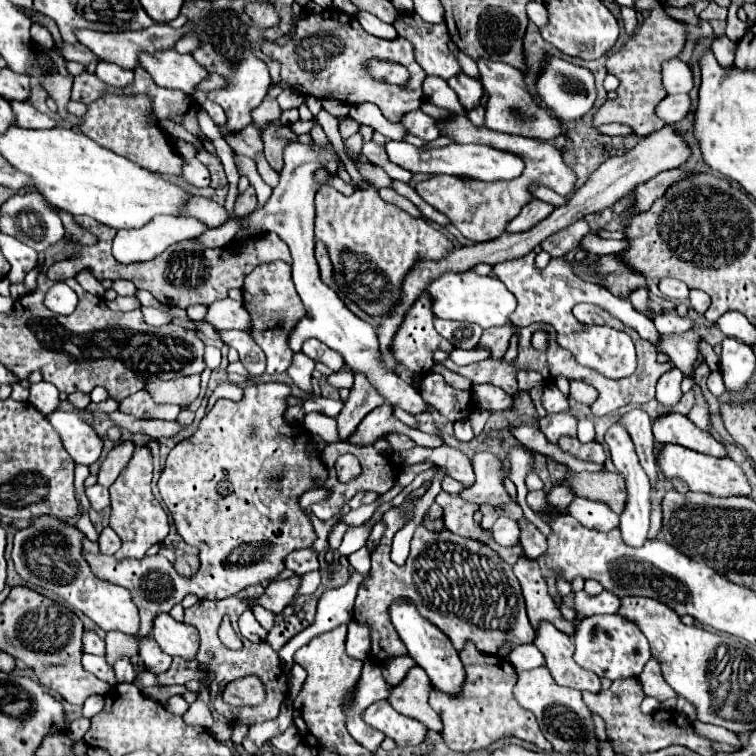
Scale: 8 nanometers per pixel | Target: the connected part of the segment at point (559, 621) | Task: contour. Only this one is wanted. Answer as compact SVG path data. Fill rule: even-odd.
M520 556L520 560L514 564L514 574L516 574L516 578L518 578L520 586L522 586L522 594L526 598L526 608L528 608L530 624L534 628L538 628L540 622L548 620L560 632L564 632L568 636L574 636L576 622L584 620L586 616L576 614L576 620L570 622L570 620L566 620L560 614L558 606L554 604L554 598L548 592L548 586L546 586L546 580L544 580L542 572L540 572L538 560L530 560L526 556Z

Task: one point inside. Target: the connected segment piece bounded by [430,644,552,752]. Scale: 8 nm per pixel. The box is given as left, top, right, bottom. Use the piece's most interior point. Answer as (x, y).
(485, 711)

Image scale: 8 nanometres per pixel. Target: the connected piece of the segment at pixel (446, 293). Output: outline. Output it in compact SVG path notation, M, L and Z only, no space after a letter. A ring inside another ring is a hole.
M476 272L442 274L436 280L432 280L424 292L432 300L432 312L436 318L472 322L478 324L480 328L504 326L516 308L514 294L496 276L478 276Z

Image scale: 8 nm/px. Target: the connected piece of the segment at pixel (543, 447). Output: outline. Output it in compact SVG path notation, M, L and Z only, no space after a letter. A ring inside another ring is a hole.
M520 424L520 426L510 428L510 434L512 434L512 436L514 436L522 446L526 446L528 450L532 450L532 452L536 452L536 454L542 454L542 456L546 456L546 458L552 458L554 462L564 464L564 466L568 466L568 468L572 468L572 470L576 470L576 472L597 472L606 470L604 465L580 460L580 458L568 454L566 450L562 450L558 444L548 442L546 436L540 432L538 426Z

